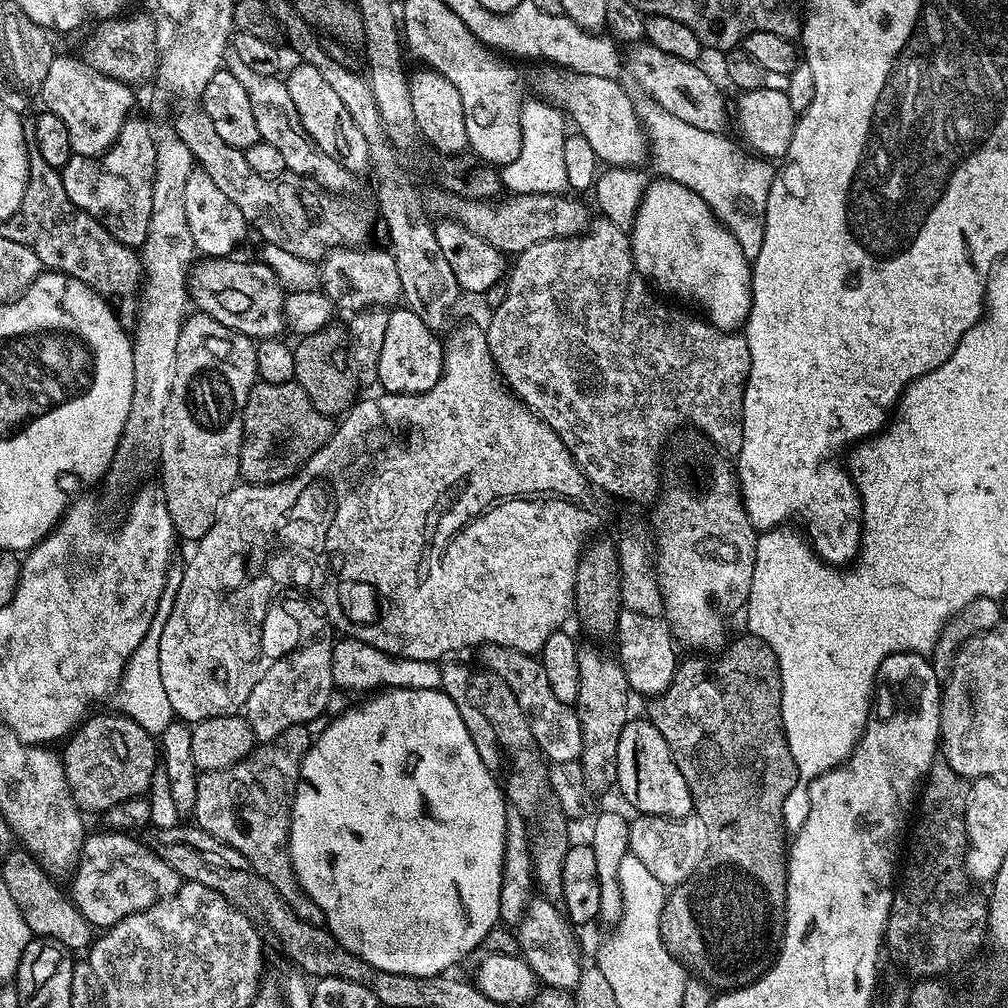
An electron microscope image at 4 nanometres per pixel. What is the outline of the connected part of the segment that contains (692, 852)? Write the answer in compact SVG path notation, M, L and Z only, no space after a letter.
M642 814L642 822L646 822L646 838L636 838L634 829L629 830L630 855L638 858L654 878L662 882L679 882L691 880L701 871L708 854L708 835L702 826L702 822L695 814L684 817L683 820L671 820L665 816L645 816Z

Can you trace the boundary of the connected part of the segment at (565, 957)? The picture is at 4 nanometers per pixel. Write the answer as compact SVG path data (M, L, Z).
M543 898L533 899L530 905L530 915L523 919L522 926L525 930L517 931L521 956L534 970L537 979L545 987L573 991L584 978L582 976L582 954L574 932L575 927L563 916L557 905Z

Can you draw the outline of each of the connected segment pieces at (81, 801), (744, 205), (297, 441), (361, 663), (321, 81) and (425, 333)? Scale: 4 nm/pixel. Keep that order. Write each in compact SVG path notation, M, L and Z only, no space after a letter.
M92 714L67 737L62 759L74 802L85 813L103 814L110 806L147 793L158 767L158 744L153 733L142 730L127 714Z
M668 120L672 124L672 132L676 132L676 144L668 144L668 152L664 156L672 156L672 175L667 179L678 182L698 194L708 204L709 211L722 224L732 237L740 244L744 255L754 258L762 246L762 234L764 233L764 219L766 218L766 202L770 194L772 180L778 175L777 169L771 168L771 163L765 159L749 156L746 158L730 141L727 135L718 132L698 130L698 126L690 126L690 122L681 120Z
M260 380L250 390L242 414L240 480L249 484L281 484L295 476L311 456L332 437L333 417L314 410L314 402L293 381L275 385Z
M340 638L332 645L332 683L337 689L345 688L348 692L372 694L377 690L389 688L413 688L414 690L440 688L444 680L440 667L441 665L434 660L391 656L370 646L364 640L357 640L354 644L345 644Z
M303 62L297 65L297 68L286 76L286 83L290 90L290 99L294 102L294 110L298 110L298 118L302 118L302 126L308 137L319 151L330 154L330 158L334 158L334 162L341 164L348 172L367 173L369 167L366 138L362 138L354 118L350 118L345 104L338 99L338 93L330 87L326 78L322 78L322 74L318 74L318 70L314 70L314 66Z
M396 306L388 313L386 322L386 339L382 341L382 358L378 358L378 374L376 375L379 387L384 387L383 391L397 396L420 396L423 392L435 387L436 383L444 374L444 349L441 337L418 318L406 306Z

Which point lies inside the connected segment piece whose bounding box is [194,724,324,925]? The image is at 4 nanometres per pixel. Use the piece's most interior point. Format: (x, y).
(248, 807)

